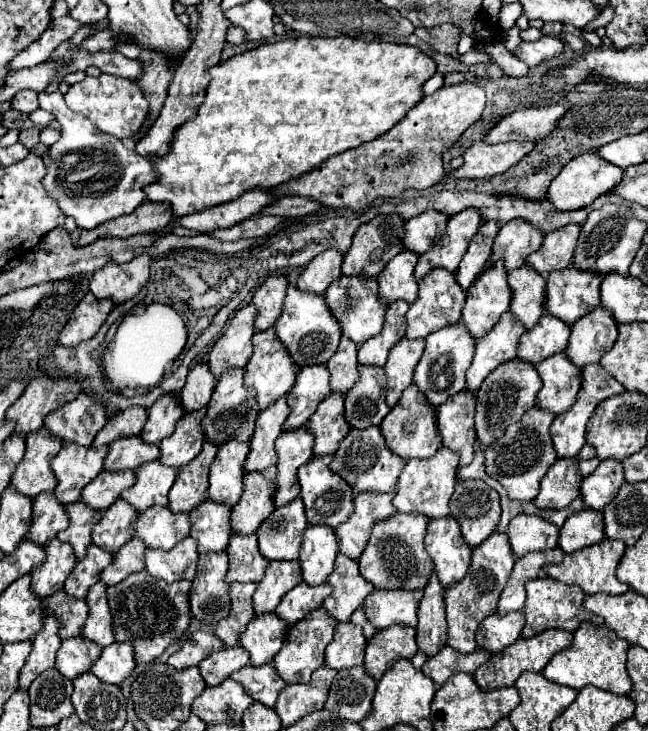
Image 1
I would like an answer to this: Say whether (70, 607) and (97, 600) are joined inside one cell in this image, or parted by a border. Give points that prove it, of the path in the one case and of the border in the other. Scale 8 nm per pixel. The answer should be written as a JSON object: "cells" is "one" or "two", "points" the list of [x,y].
{"cells":"two","points":[[81,635],[82,628],[84,627],[84,624],[86,623],[89,614],[89,606],[86,602],[86,599]]}

